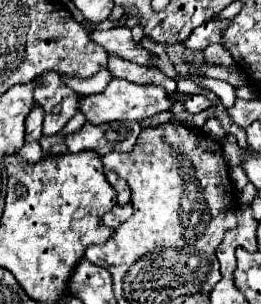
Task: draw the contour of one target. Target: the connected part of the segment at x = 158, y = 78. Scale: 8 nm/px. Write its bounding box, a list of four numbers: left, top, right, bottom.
[108,54,176,94]

